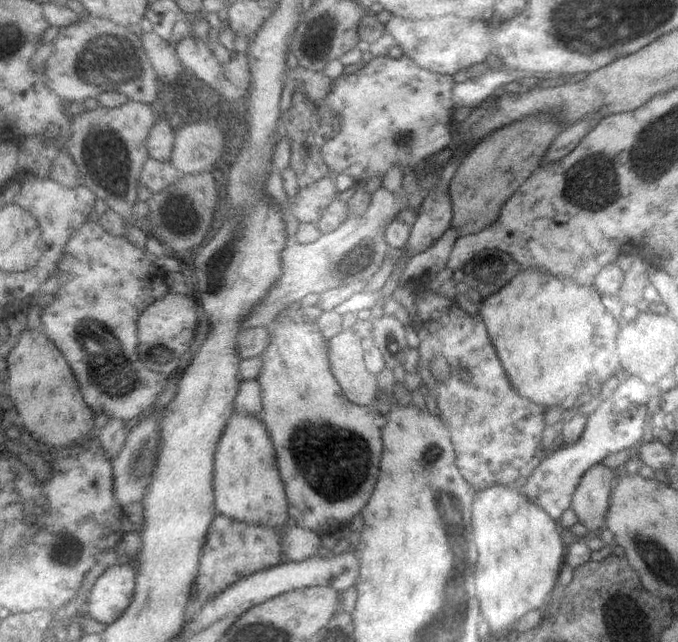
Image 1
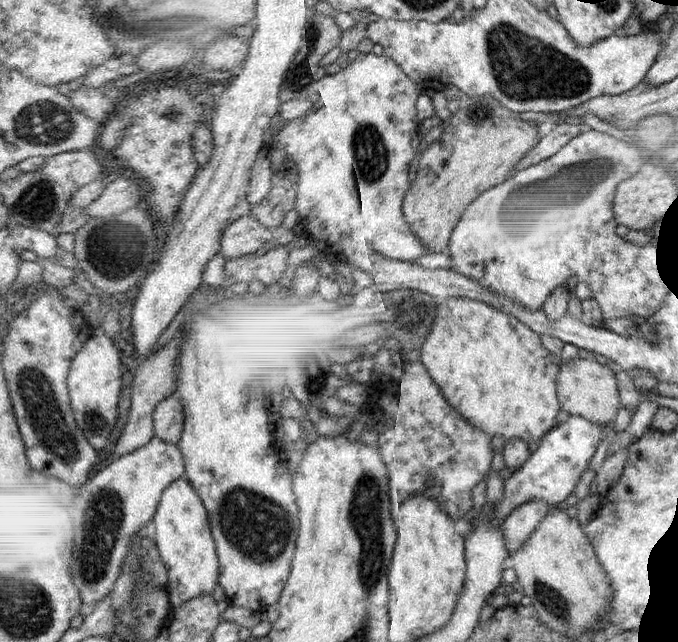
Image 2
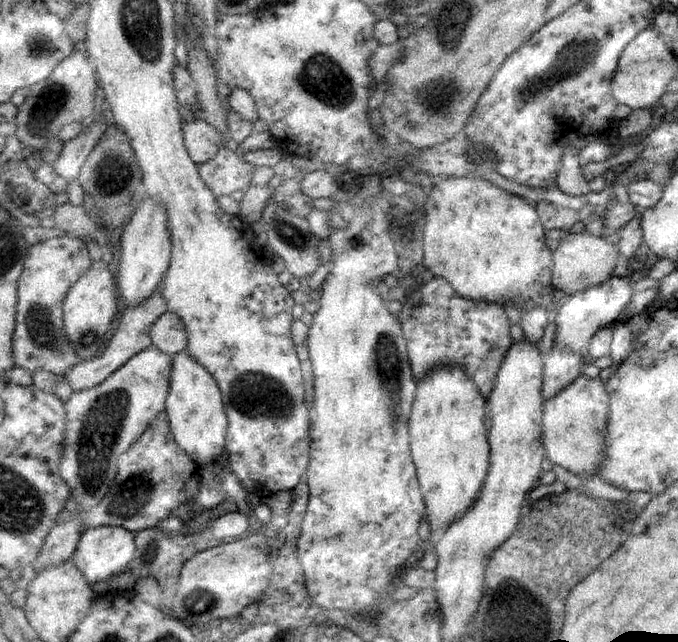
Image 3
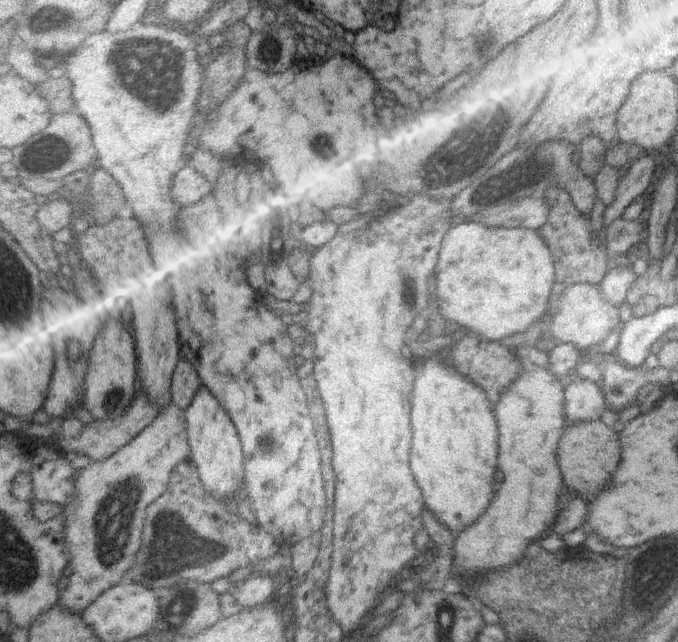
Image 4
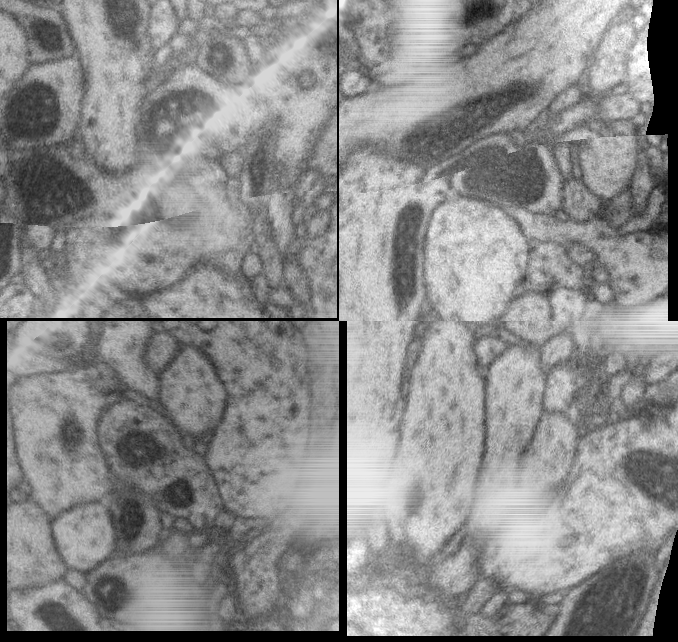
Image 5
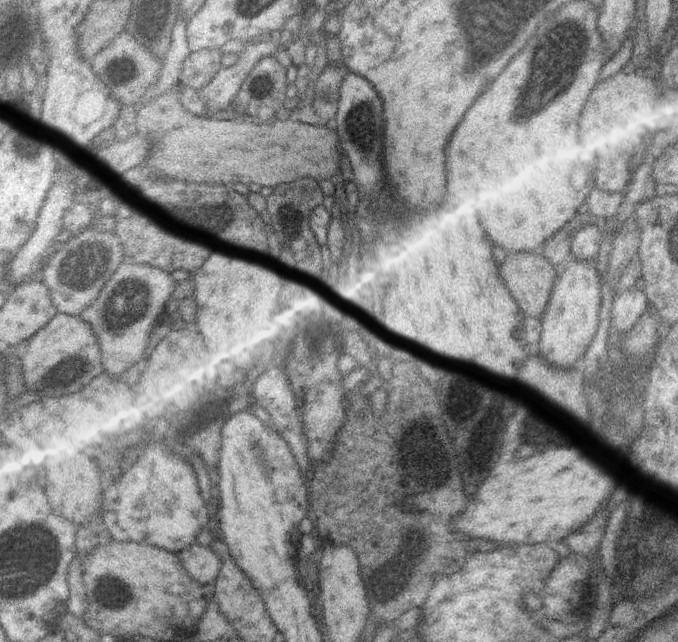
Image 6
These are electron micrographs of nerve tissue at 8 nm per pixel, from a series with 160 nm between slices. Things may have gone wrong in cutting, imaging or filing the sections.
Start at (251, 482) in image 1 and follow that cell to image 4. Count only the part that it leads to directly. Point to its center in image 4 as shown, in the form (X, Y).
(216, 445)

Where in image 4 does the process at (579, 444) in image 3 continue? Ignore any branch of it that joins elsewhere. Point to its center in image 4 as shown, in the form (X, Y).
(592, 450)

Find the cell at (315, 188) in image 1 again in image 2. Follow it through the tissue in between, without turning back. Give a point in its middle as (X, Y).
(246, 236)

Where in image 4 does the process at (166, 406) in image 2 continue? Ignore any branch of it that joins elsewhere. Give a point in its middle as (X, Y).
(187, 380)

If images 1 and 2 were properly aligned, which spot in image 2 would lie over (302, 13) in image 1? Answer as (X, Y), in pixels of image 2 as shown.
(299, 43)

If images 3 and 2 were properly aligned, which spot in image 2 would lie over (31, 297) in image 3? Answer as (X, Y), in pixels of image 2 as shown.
(26, 373)

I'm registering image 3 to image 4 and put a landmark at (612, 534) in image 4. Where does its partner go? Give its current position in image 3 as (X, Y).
(582, 480)

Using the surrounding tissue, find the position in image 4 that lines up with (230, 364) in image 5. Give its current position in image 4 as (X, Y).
(226, 375)

